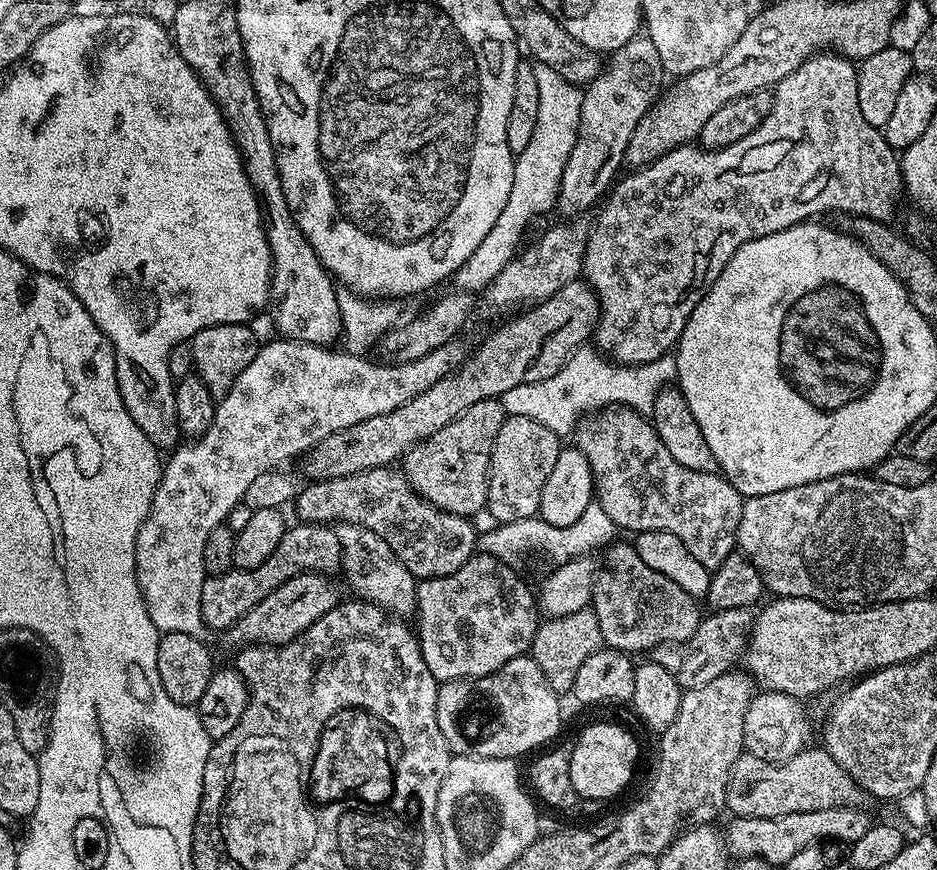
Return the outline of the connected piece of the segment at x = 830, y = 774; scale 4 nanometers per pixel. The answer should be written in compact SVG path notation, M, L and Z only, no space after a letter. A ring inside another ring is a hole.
M805 747L788 760L765 758L750 751L741 754L726 782L724 802L727 811L732 811L733 817L778 818L786 814L837 808L843 804L855 805L859 801L856 799L862 796L862 789L823 747L812 747Z

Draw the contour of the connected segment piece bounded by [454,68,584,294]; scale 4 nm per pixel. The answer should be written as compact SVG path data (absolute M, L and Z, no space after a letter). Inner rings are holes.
M544 68L538 75L538 122L534 125L534 135L526 150L515 153L514 186L510 186L510 198L506 198L506 206L502 206L498 222L490 226L490 234L482 238L478 250L474 250L474 254L470 254L470 258L456 271L454 283L459 291L476 294L487 288L521 247L524 227L535 216L556 208L562 170L566 170L566 160L570 158L570 150L574 150L574 142L578 138L583 101L583 91L577 85L566 82L554 70Z

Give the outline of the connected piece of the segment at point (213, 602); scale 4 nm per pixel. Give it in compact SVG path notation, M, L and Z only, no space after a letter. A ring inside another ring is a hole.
M303 522L289 527L278 550L262 562L257 568L231 567L227 572L216 575L205 575L202 586L202 618L209 629L227 630L237 624L254 606L258 606L282 582L294 578L300 572L331 573L331 568L339 569L342 564L338 534L331 527Z

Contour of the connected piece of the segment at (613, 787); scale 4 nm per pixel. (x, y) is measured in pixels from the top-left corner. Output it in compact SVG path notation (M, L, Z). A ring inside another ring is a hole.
M588 724L580 732L580 737L572 744L570 758L570 778L574 781L577 797L588 800L612 800L632 780L632 771L636 768L636 759L640 756L640 748L636 740L620 724Z

